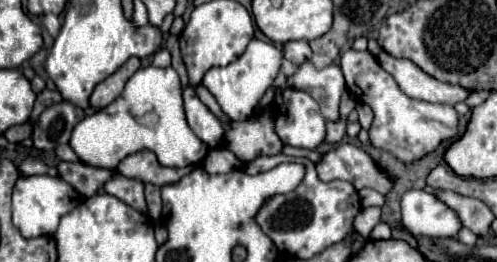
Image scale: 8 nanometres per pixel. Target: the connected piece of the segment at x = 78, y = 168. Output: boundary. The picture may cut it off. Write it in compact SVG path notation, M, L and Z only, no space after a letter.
M59 163L59 175L67 183L75 187L75 191L83 197L91 197L97 193L97 189L111 179L113 171L109 169L97 169L85 163Z

